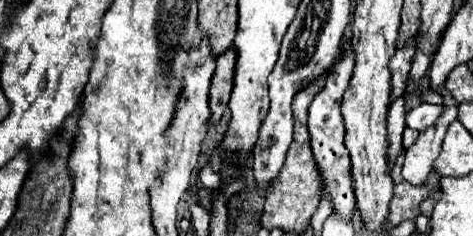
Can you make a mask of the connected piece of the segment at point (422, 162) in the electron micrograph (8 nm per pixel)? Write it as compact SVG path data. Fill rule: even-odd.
M445 106L443 114L439 116L437 124L431 128L425 128L419 132L417 142L407 148L405 154L405 164L403 164L403 178L409 184L423 184L429 172L433 170L431 164L441 152L441 142L447 132L447 126L457 120L457 106Z

